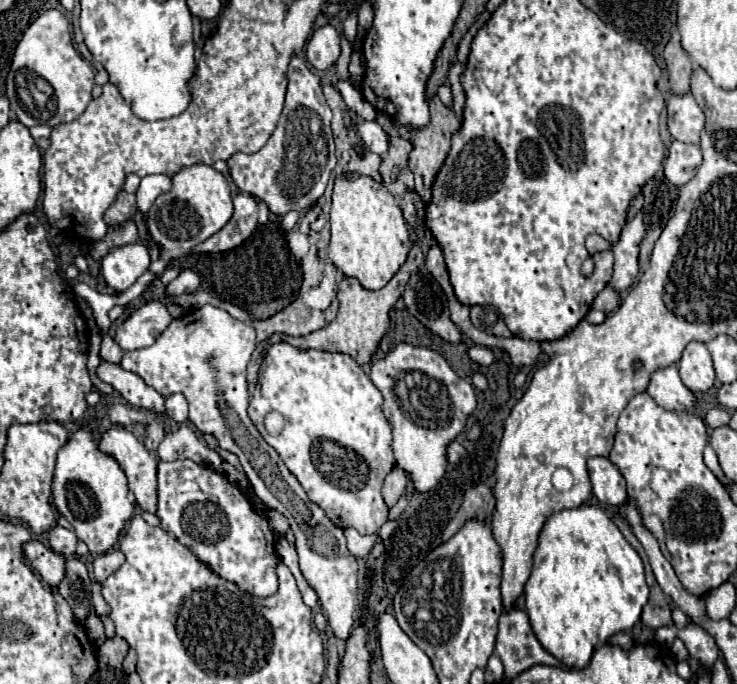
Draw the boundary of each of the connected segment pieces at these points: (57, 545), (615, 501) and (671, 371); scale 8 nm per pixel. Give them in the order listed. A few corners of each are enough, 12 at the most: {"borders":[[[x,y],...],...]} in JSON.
{"borders":[[[62,526],[48,532],[50,548],[66,558],[76,554],[76,534]],[[590,458],[592,492],[602,504],[626,504],[626,480],[608,458]],[[678,366],[656,370],[646,392],[662,408],[688,410],[696,402]]]}

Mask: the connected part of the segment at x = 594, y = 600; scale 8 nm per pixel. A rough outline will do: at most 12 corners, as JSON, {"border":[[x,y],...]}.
{"border":[[600,506],[552,514],[524,588],[570,668],[648,602],[638,552]]}

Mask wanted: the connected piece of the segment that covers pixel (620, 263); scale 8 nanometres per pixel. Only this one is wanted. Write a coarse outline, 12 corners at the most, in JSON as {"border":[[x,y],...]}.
{"border":[[640,212],[612,244],[608,286],[628,290],[638,276],[638,248],[646,228]]}

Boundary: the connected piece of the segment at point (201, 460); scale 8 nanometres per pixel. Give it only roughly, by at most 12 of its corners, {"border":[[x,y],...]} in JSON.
{"border":[[190,426],[168,432],[158,446],[160,460],[190,458],[220,468],[210,450]]}

